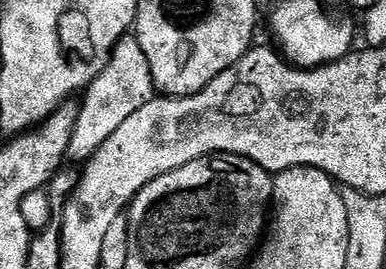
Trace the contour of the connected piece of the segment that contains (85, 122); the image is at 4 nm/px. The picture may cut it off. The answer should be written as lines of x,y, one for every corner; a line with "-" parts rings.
128,34
117,43
104,72
85,92
85,102
82,101
81,112
76,120
76,130
72,133
68,159
78,164
87,162
116,129
121,127
139,108
149,103
154,96
155,87
147,56
144,55
136,37

